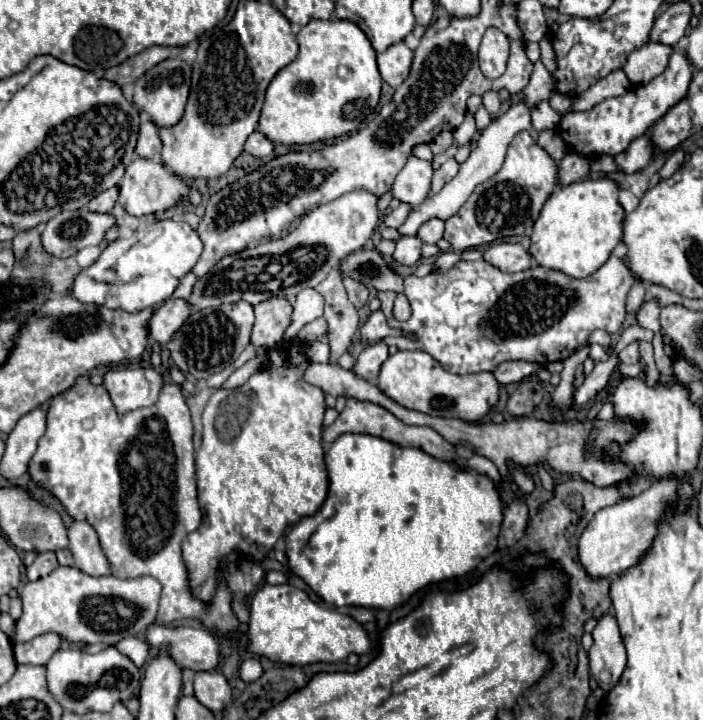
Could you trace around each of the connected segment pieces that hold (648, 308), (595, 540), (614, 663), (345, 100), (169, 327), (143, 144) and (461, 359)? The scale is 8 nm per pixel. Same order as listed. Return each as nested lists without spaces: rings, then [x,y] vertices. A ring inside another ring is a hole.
[[[646,302],[646,304],[642,304],[642,308],[638,310],[636,320],[638,320],[638,324],[644,328],[644,322],[658,322],[658,316],[660,316],[658,304],[656,304],[656,302]]]
[[[664,478],[654,482],[648,490],[634,498],[626,498],[614,506],[602,508],[586,526],[578,542],[578,558],[586,574],[590,574],[590,578],[594,580],[608,576],[614,578],[626,568],[634,566],[642,558],[642,554],[646,554],[652,544],[652,538],[656,536],[656,526],[660,522],[660,516],[664,514],[664,502],[678,500],[676,490],[678,482]]]
[[[612,614],[600,616],[592,638],[594,644],[588,650],[590,674],[604,690],[610,690],[620,680],[626,666],[626,650],[616,618]]]
[[[310,20],[296,34],[300,52],[266,90],[258,130],[274,144],[312,144],[356,130],[374,112],[382,78],[366,34],[346,20]]]
[[[166,300],[160,306],[156,306],[154,316],[148,324],[148,336],[150,340],[158,344],[166,344],[172,334],[184,324],[184,320],[190,316],[192,308],[186,300]]]
[[[140,114],[140,132],[138,132],[138,144],[136,144],[136,154],[140,158],[148,160],[158,160],[162,150],[162,142],[158,138],[158,126],[150,120],[148,114]]]
[[[608,258],[608,262],[598,268],[588,278],[570,278],[558,270],[548,270],[542,266],[528,268],[524,272],[506,274],[498,268],[486,264],[484,260],[466,262],[460,260],[452,270],[446,274],[430,272],[424,278],[418,276],[406,276],[404,278],[404,294],[410,300],[412,318],[408,322],[398,322],[392,316],[392,304],[396,294],[394,292],[378,292],[378,298],[382,302],[382,312],[388,320],[390,328],[400,328],[402,336],[386,336],[384,342],[396,344],[400,350],[422,350],[428,352],[442,368],[454,374],[472,374],[472,372],[484,372],[494,370],[498,364],[508,360],[526,360],[526,362],[538,362],[546,364],[556,360],[566,360],[574,350],[580,350],[588,344],[588,338],[594,330],[606,330],[608,334],[616,334],[626,318],[626,294],[634,284],[634,276],[628,270],[626,262],[622,258]],[[408,334],[416,334],[416,340],[408,338]]]

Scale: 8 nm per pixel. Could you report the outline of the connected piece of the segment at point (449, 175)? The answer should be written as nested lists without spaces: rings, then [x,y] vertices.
[[[446,160],[446,164],[442,164],[432,178],[432,192],[438,192],[448,180],[452,180],[458,174],[458,162],[456,160]]]

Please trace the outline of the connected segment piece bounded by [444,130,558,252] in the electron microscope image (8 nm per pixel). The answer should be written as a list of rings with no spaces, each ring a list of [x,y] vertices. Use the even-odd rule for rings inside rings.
[[[526,130],[518,132],[508,146],[502,168],[492,178],[478,184],[458,214],[446,220],[444,238],[452,244],[454,250],[462,252],[506,236],[528,236],[556,182],[556,162],[534,142]]]

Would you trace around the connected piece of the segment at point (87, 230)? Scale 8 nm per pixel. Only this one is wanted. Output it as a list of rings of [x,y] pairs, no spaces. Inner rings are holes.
[[[86,208],[60,212],[46,224],[42,232],[42,246],[52,256],[68,258],[86,246],[98,246],[112,226],[112,214],[98,214]]]

